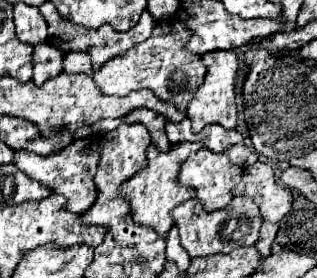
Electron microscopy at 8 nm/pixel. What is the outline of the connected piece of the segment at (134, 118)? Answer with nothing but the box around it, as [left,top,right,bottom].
[122,107,172,153]

